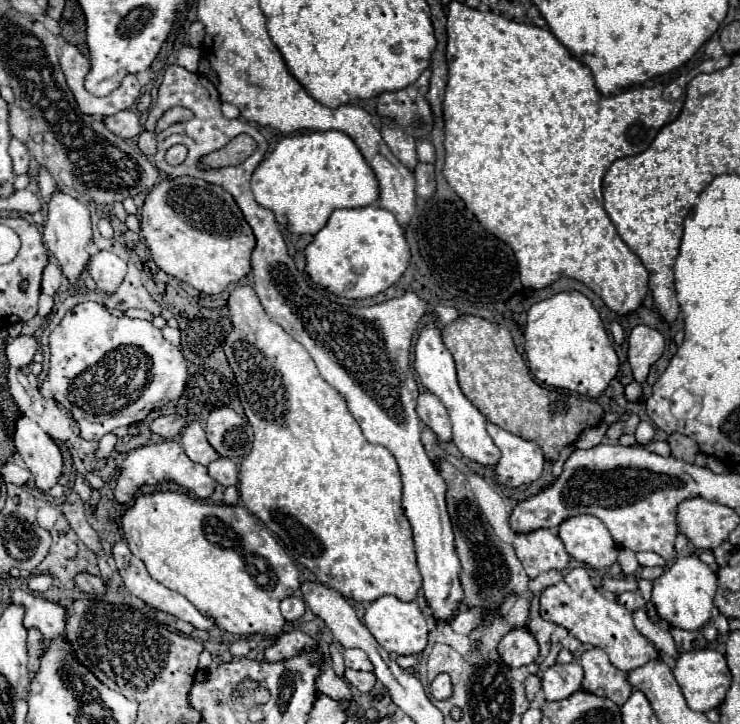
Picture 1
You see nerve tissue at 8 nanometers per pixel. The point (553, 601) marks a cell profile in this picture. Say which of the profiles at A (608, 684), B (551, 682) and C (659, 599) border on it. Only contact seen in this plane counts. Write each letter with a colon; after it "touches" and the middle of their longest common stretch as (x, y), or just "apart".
A: touches (609, 659)
B: apart
C: apart

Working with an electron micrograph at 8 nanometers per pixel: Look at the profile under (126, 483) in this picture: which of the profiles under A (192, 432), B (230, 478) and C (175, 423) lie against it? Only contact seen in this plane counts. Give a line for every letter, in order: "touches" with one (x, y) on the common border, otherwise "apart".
A: touches (189, 457)
B: touches (210, 475)
C: touches (170, 438)

